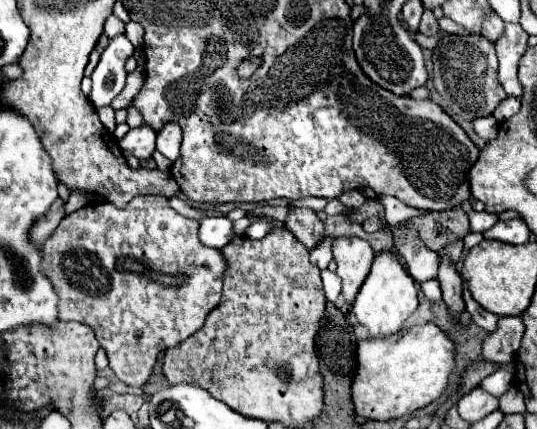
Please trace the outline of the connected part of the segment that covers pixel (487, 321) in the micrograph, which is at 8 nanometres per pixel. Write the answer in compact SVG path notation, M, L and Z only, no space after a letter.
M464 283L464 303L466 303L466 311L472 315L472 319L474 319L476 325L480 325L482 329L486 329L488 333L494 333L494 331L496 331L500 317L494 315L494 313L490 313L490 311L486 311L486 309L482 309L482 307L472 299L472 295L470 295L466 283Z

